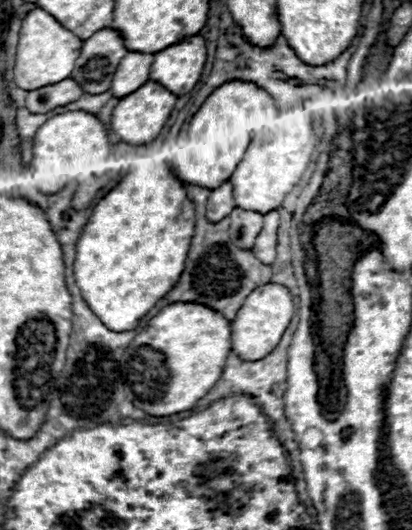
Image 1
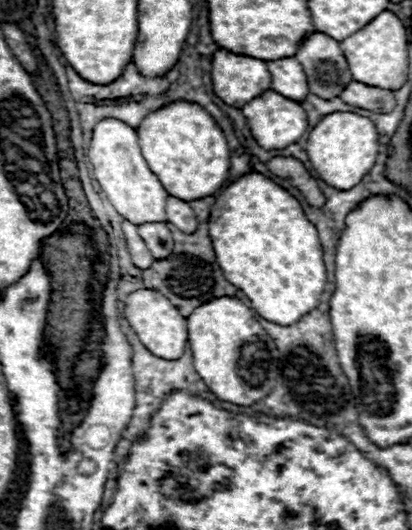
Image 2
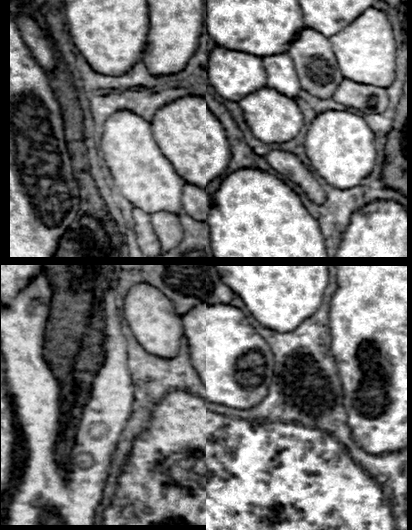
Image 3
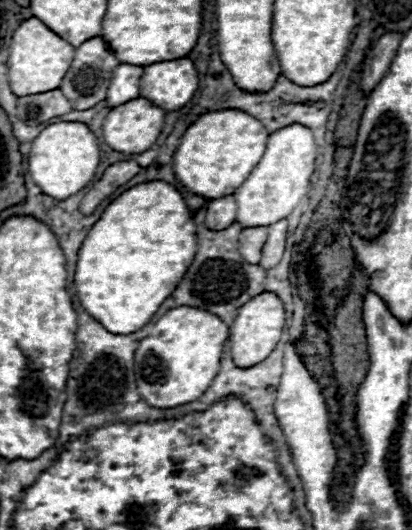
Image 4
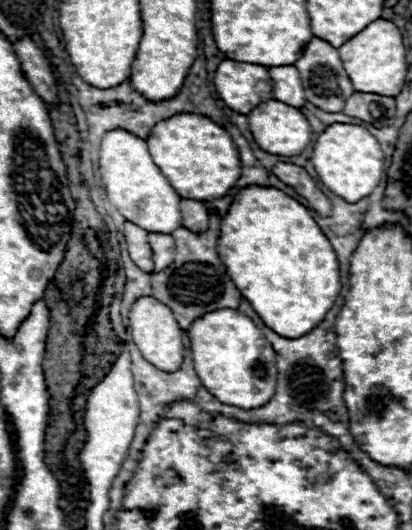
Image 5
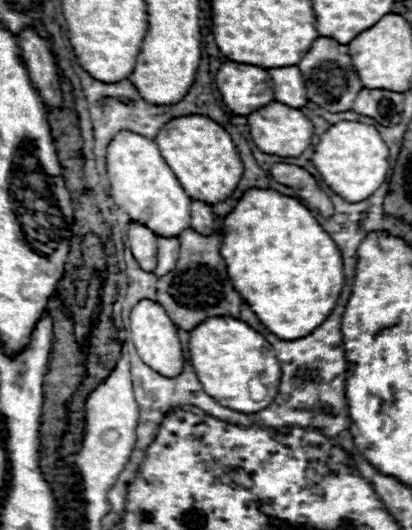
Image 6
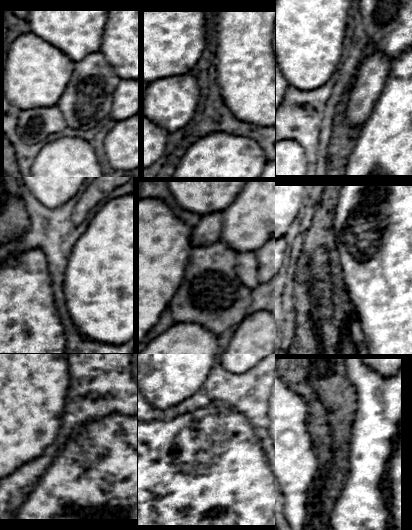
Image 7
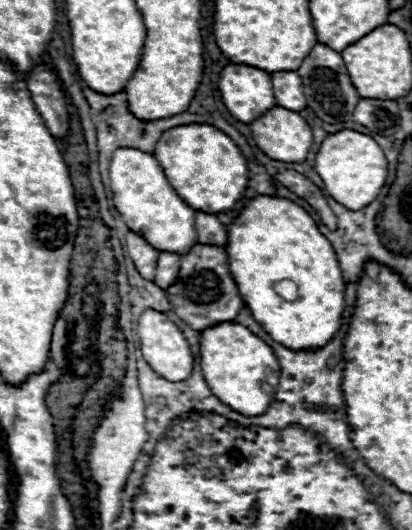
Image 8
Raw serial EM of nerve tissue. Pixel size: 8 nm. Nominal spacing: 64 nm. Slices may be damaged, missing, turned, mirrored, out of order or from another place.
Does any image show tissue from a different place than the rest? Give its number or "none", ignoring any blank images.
none

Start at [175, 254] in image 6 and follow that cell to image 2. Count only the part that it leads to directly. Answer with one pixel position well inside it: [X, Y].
[158, 237]

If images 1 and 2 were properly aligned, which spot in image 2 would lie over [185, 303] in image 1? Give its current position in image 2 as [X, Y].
[219, 295]

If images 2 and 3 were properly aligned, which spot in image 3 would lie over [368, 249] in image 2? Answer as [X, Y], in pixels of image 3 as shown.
[369, 243]

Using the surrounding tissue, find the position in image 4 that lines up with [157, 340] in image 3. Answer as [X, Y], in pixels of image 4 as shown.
[255, 345]

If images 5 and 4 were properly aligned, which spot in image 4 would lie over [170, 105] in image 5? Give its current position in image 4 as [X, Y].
[241, 105]

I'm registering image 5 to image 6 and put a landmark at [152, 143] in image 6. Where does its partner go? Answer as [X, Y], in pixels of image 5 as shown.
[145, 147]

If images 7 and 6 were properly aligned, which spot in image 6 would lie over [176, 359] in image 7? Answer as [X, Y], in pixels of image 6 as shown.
[235, 368]

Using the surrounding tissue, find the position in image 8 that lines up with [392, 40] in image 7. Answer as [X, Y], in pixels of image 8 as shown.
[20, 42]

